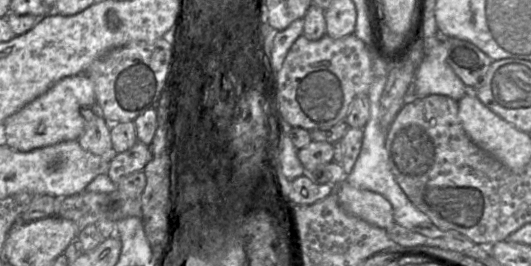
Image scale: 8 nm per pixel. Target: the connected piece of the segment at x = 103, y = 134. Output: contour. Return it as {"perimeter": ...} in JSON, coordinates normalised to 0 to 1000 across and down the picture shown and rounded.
{"perimeter":[[[181,395],[156,402],[153,429],[160,451],[160,489],[147,523],[153,553],[173,579],[192,586],[198,602],[211,602],[220,579],[211,549],[207,474]]]}

